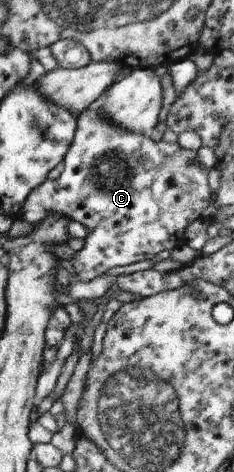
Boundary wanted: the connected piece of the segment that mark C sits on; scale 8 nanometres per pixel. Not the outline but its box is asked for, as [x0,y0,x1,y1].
[18,109,213,282]

